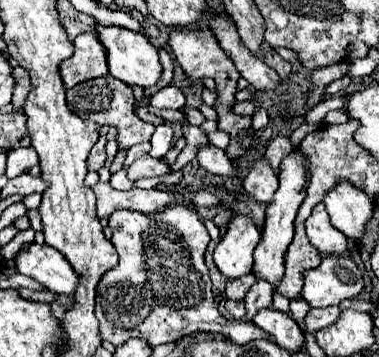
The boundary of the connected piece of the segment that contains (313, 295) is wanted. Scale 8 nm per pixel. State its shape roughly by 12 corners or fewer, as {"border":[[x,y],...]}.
{"border":[[345,255],[303,271],[311,307],[357,297],[363,275]]}

